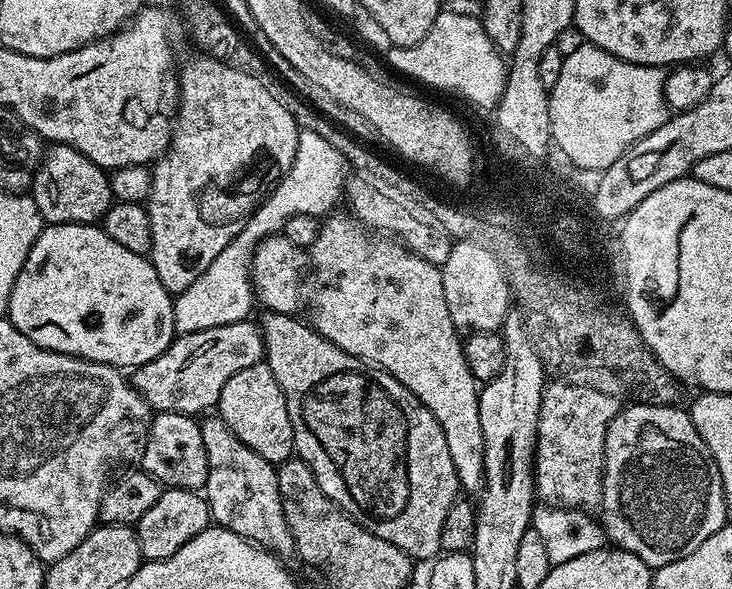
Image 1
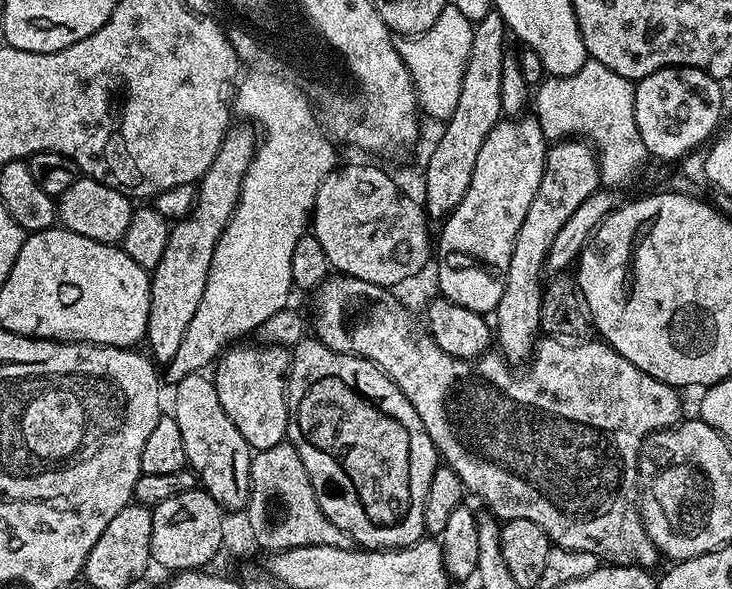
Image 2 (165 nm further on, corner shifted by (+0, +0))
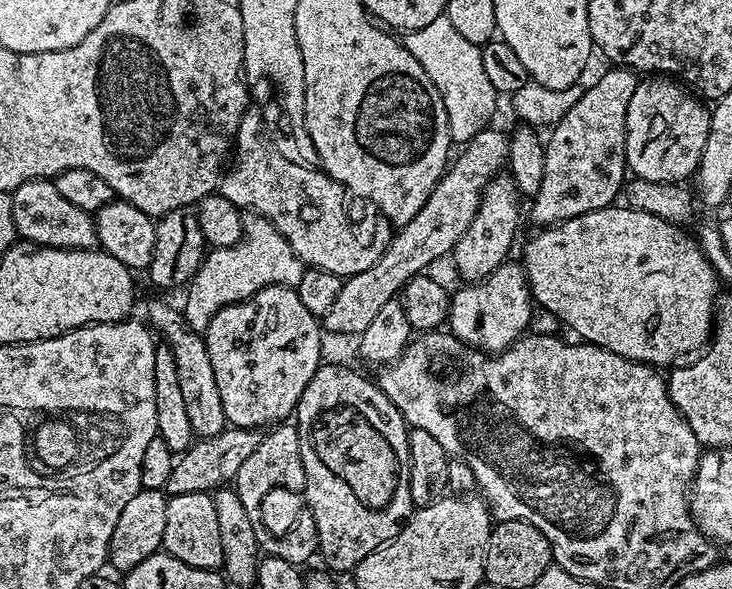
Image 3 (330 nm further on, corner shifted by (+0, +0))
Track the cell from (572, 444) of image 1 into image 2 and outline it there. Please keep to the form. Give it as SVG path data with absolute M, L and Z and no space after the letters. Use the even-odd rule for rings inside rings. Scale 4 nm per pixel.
M332 274L326 282L322 282L322 286L316 289L314 293L314 299L316 299L316 332L315 335L320 339L323 344L330 350L335 352L341 352L342 354L350 354L351 356L360 356L363 360L369 360L379 366L382 371L392 379L402 390L402 394L406 394L406 398L410 402L410 406L414 406L414 410L418 410L418 418L422 418L422 426L426 426L426 434L430 434L430 438L434 442L437 453L442 457L443 463L447 467L452 468L458 474L458 478L462 478L465 489L469 493L472 492L481 500L482 503L488 504L487 511L491 515L495 516L497 520L503 522L506 520L513 520L514 518L526 518L530 522L535 522L537 526L542 526L542 530L548 535L548 539L552 541L553 545L557 548L565 548L566 550L578 550L579 552L585 552L586 554L594 554L601 562L608 566L615 566L621 564L622 566L630 566L631 568L646 568L649 570L655 569L655 564L662 560L659 550L654 546L654 542L650 542L650 534L646 534L644 529L644 520L640 516L640 448L644 445L644 439L651 434L651 432L661 432L663 428L675 428L682 419L682 413L680 413L680 396L681 393L677 389L672 388L666 382L662 382L658 378L654 378L650 374L646 374L642 370L638 370L638 366L634 366L634 362L626 362L626 358L622 358L622 354L610 347L609 344L601 342L599 339L593 338L589 344L568 344L572 342L565 342L560 338L544 338L537 343L533 348L530 359L527 361L526 367L528 369L525 372L514 371L513 365L509 364L504 356L497 354L495 351L489 350L484 353L483 356L477 358L477 360L459 360L454 358L450 354L446 354L440 347L434 342L434 338L429 336L427 331L422 330L416 325L416 320L410 313L404 309L402 301L396 297L397 293L390 288L383 288L377 284L371 284L370 282L362 282L358 278L353 276L345 276L343 274Z

